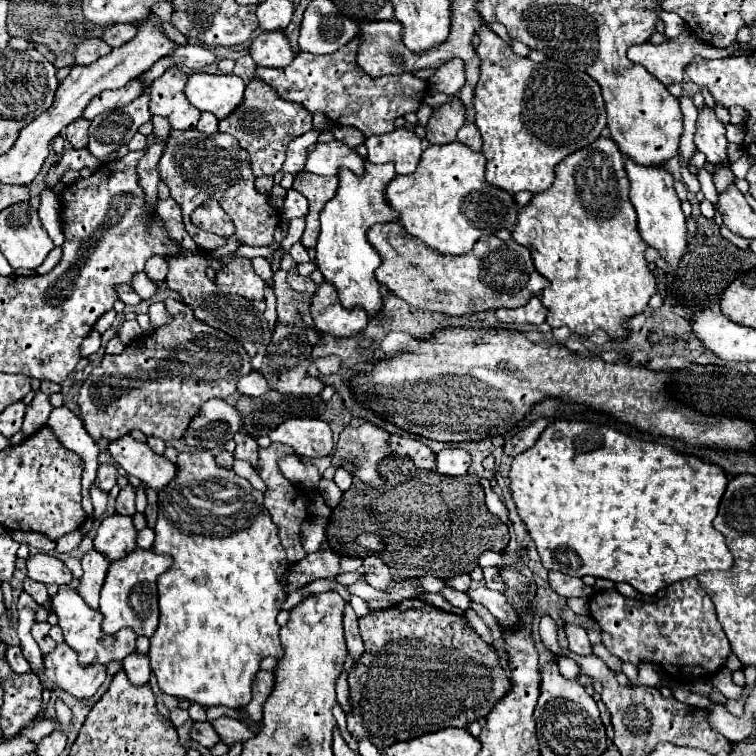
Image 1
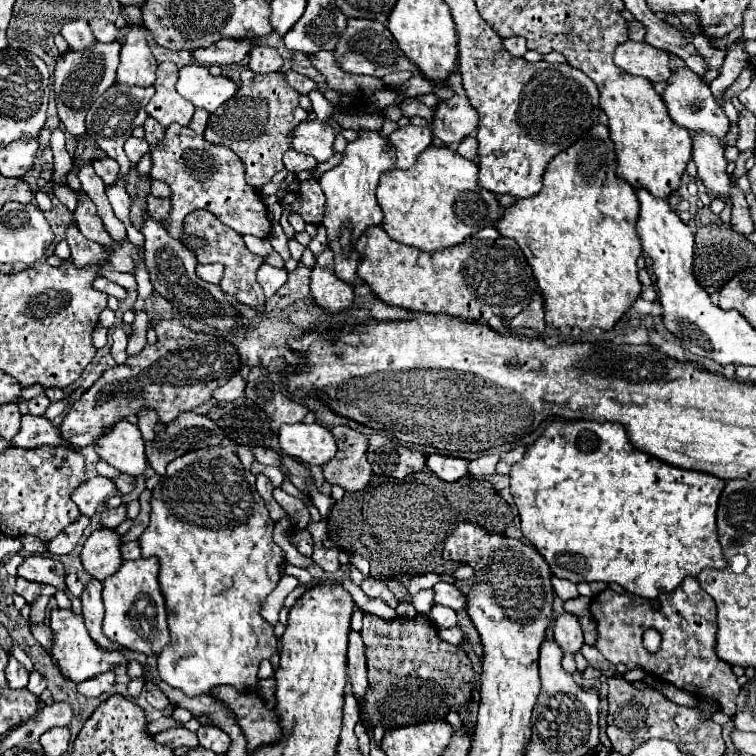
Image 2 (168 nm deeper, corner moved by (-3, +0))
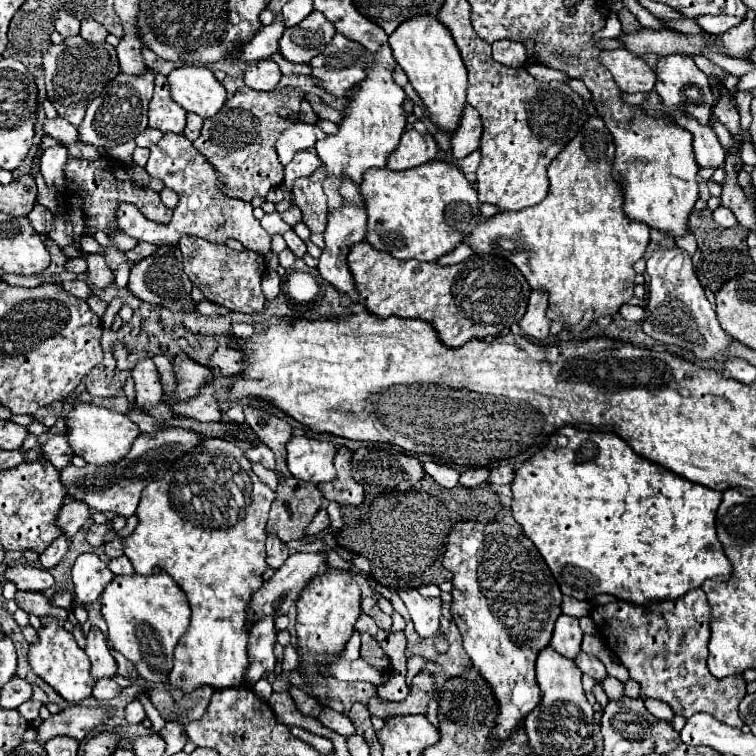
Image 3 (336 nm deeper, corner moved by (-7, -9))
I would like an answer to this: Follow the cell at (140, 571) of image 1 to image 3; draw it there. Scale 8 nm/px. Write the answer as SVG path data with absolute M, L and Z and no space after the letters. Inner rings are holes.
M157 571L151 575L119 575L111 581L111 585L107 585L101 595L101 613L109 627L109 645L115 651L123 653L143 679L165 683L169 671L173 669L173 649L189 629L189 603L179 585L165 571Z

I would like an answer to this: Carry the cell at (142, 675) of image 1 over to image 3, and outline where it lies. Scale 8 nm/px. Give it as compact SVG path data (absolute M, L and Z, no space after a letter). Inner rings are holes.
M133 699L133 701L125 707L125 717L127 717L129 723L139 723L139 721L143 721L143 719L145 719L145 709L143 709L141 701Z

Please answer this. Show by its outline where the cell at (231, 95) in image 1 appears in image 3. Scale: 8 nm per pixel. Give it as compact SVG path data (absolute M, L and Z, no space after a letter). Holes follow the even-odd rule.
M179 67L169 75L171 95L173 99L191 113L207 119L213 117L227 101L227 91L223 83L215 79L215 75L207 67Z

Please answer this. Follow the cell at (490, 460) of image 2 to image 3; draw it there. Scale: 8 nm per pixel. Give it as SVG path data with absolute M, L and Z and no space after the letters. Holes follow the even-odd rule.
M481 467L481 469L469 469L465 473L461 473L459 483L463 487L477 487L477 485L485 485L489 479L489 469Z

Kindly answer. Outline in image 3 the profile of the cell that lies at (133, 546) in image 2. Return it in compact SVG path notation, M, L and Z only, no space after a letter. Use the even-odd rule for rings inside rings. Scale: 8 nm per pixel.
M125 555L111 559L107 565L109 565L109 569L111 569L115 575L133 575L133 573L135 573L131 561L129 561Z

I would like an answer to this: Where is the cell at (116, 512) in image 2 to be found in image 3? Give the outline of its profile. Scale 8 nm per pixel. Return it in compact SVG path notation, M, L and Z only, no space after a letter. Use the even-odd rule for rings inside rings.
M107 521L107 523L103 523L103 525L93 523L93 525L91 525L91 529L89 529L89 533L87 533L87 541L89 541L93 547L103 545L103 543L105 543L105 541L103 541L103 537L105 537L105 533L107 533L111 527L113 527L113 523L111 523L111 521Z

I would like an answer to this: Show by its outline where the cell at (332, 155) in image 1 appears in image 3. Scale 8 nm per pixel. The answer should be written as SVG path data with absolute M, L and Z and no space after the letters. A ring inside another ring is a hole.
M307 123L293 125L291 129L283 131L275 143L277 153L279 153L279 161L283 165L291 163L295 153L299 153L303 149L313 149L315 141L319 141L323 137L327 137L327 135L323 133L323 129L319 129L319 125L307 125Z

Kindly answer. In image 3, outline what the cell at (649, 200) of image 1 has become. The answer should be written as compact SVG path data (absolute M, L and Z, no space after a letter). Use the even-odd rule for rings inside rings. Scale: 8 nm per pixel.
M657 247L647 259L647 275L651 279L647 287L649 299L645 305L649 317L643 319L643 331L661 343L691 351L699 361L721 361L733 339L719 325L717 313L693 271L691 255L679 247Z

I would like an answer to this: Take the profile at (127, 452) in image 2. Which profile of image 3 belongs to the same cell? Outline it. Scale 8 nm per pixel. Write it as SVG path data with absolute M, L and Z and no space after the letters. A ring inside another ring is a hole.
M77 405L67 415L67 437L71 441L71 447L75 449L75 455L81 455L91 465L115 465L119 463L129 451L133 441L139 435L139 427L121 413L115 413L105 407L95 405Z

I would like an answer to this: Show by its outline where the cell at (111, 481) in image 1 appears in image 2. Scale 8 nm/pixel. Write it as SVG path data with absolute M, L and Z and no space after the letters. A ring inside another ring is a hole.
M95 476L91 480L85 480L79 488L75 488L71 500L77 504L83 516L91 518L97 512L97 506L103 504L113 494L115 494L115 484L109 478Z

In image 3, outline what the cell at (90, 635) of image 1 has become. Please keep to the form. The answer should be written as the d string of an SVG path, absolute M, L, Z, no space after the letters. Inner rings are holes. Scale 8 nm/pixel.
M51 621L47 627L39 631L39 641L33 643L29 649L29 663L31 663L31 669L43 681L47 681L65 701L79 703L91 697L91 689L97 681L95 677L91 677L91 661L85 649L81 649L73 639L73 635L65 631L57 621Z

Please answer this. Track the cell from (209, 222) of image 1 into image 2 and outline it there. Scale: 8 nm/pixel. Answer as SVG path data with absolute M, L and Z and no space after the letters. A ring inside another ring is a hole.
M191 212L191 216L187 216L187 220L183 220L183 234L185 234L185 238L195 236L195 238L205 240L205 244L201 248L191 248L191 252L195 254L199 264L219 262L225 266L223 278L219 282L219 286L223 288L225 294L233 296L237 302L247 304L251 308L261 308L265 304L263 288L255 280L255 272L263 264L263 258L257 254L251 254L247 250L239 232L235 232L233 228L227 228L225 224L219 224L219 220L215 220L215 216L211 216L209 212Z

